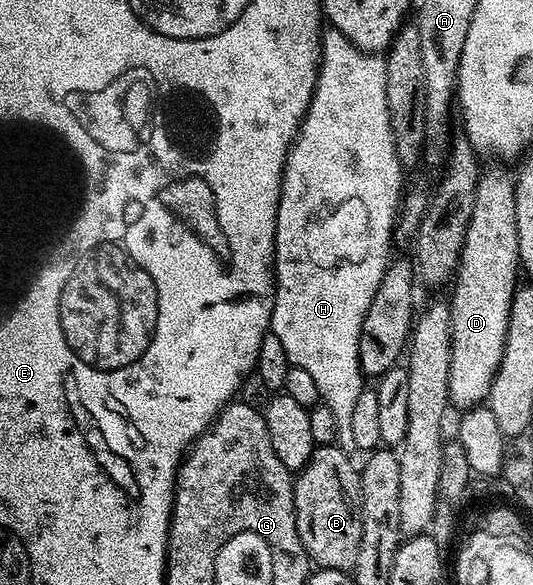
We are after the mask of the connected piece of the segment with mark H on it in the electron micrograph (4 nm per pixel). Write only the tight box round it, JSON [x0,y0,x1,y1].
[269,31,403,446]

